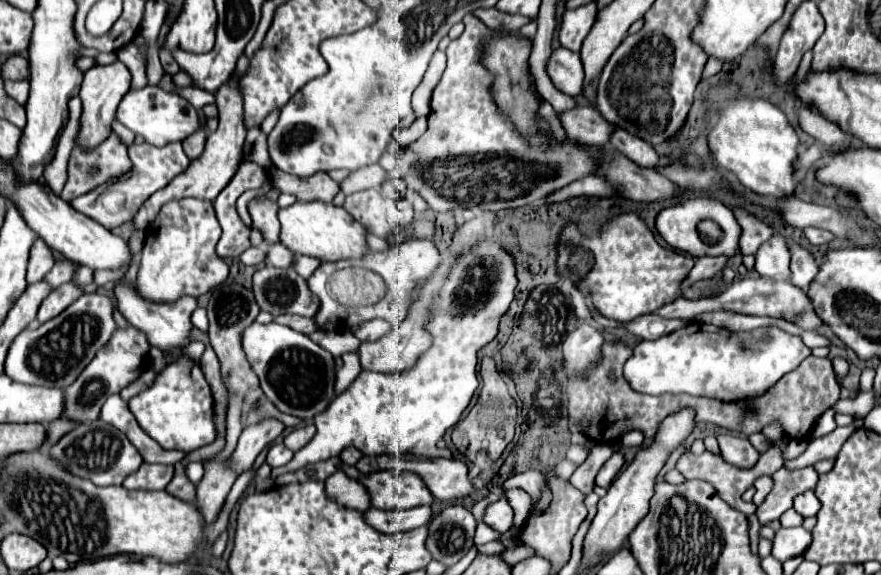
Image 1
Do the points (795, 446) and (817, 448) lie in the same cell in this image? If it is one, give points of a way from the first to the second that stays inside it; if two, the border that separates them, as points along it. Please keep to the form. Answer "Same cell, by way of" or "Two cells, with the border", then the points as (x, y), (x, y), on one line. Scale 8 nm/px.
Two cells, with the border (785, 462), (789, 462), (789, 460), (798, 458), (798, 455), (801, 455), (806, 450), (806, 447), (808, 446), (808, 439)

